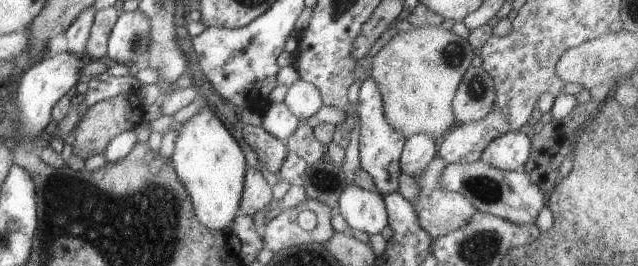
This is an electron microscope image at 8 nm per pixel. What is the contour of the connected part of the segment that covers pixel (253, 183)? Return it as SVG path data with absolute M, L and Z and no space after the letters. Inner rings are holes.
M246 167L244 187L238 206L238 215L254 215L258 210L266 208L273 197L268 182L259 170Z

